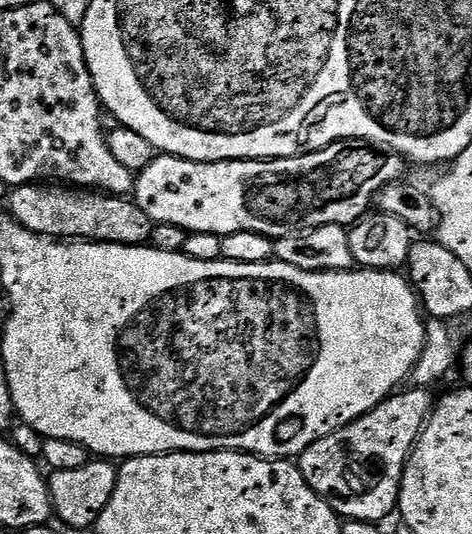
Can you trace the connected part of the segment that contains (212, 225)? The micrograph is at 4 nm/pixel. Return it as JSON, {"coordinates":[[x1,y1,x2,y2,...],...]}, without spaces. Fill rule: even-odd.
{"coordinates":[[349,141,333,142,331,146,326,146,323,150,317,150,311,154,297,154,291,158,241,158,231,162,193,162,187,158,175,158,173,154,162,154,155,156,152,164,148,164,148,168,137,171,132,200,142,209,144,216,148,216,151,223,154,224,176,224,176,228,192,234,208,232,209,234,225,236,236,232,256,232,263,234,265,238,277,240,299,231,320,228,322,225,340,225,345,228,353,226,355,222,359,222,360,219,371,213,372,203,375,201,376,195,389,182,399,181,403,177,402,166,404,167,403,159,397,154,379,152,369,145,351,144]]}

